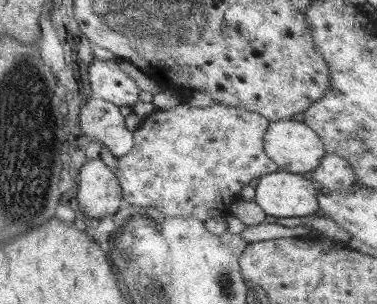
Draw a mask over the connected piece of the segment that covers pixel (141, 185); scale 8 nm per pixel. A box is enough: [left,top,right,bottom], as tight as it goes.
[114,101,279,222]

